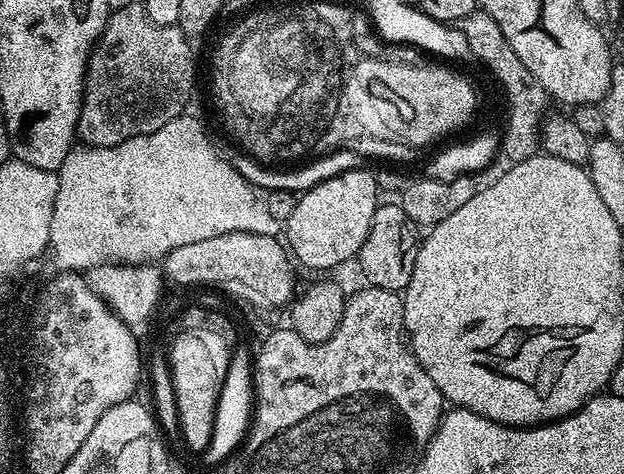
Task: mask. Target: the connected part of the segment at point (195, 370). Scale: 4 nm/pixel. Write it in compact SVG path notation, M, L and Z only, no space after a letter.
M184 336L174 346L175 383L172 385L177 412L176 424L182 431L182 440L198 454L205 453L214 433L214 415L222 383L228 370L230 354L222 351L215 340L203 336Z

